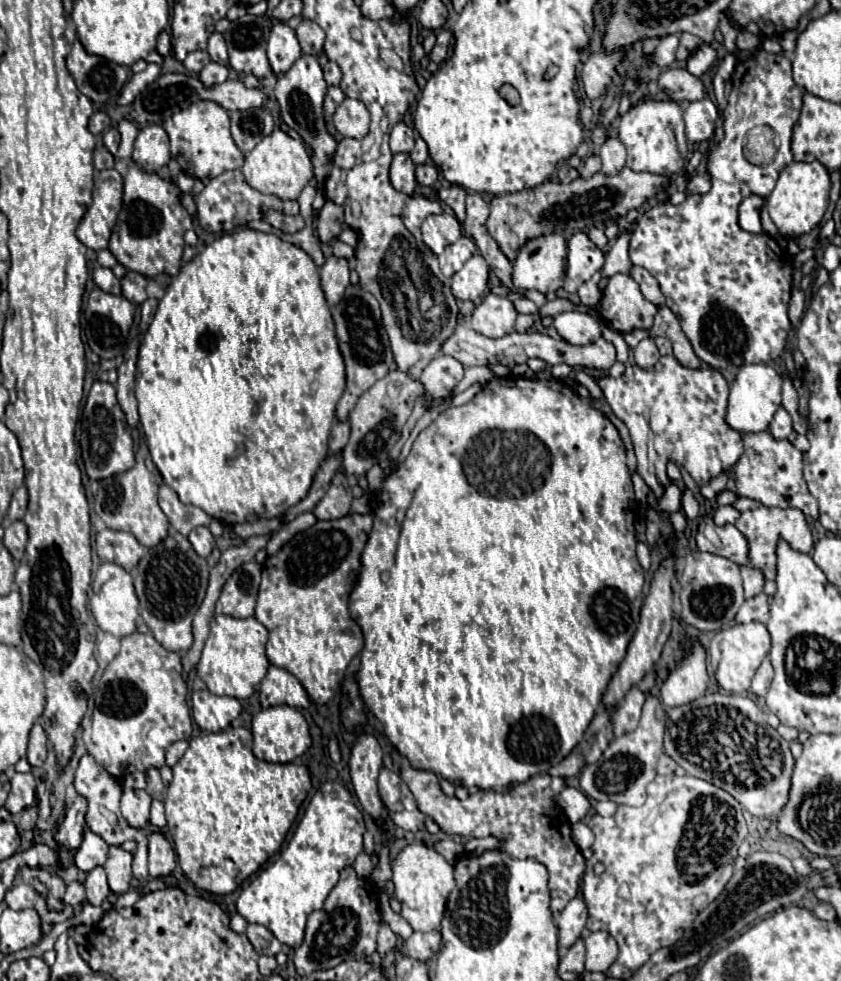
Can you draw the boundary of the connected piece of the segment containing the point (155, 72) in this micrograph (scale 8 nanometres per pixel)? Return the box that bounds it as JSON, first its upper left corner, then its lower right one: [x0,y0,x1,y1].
[117,64,161,106]

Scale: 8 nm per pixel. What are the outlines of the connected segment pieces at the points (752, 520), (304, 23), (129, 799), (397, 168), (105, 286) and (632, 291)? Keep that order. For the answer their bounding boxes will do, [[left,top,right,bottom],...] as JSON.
[[737,506,813,580],[297,20,325,54],[121,790,151,828],[391,154,417,194],[93,268,121,294],[599,274,657,334]]

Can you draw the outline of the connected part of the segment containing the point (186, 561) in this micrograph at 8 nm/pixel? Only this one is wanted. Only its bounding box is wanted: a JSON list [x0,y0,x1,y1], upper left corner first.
[135,530,207,652]

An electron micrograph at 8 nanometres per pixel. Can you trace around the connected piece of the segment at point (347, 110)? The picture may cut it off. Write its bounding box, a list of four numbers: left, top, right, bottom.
[333,98,369,138]

